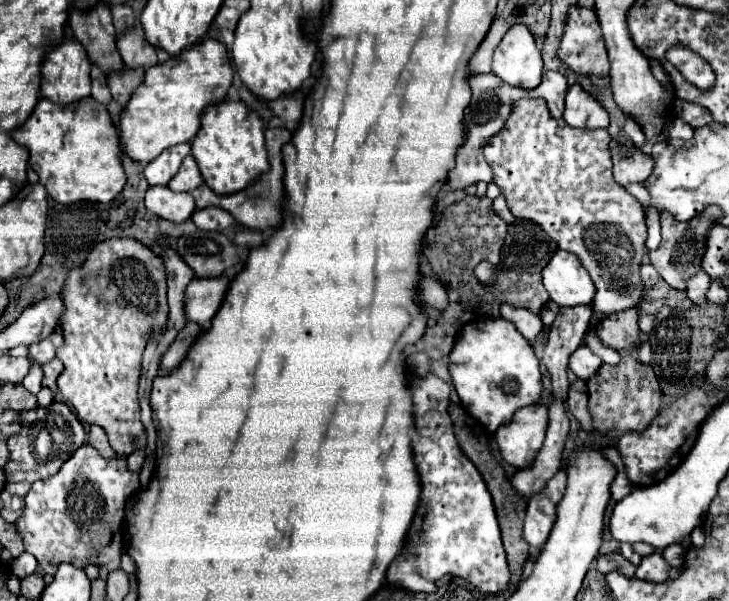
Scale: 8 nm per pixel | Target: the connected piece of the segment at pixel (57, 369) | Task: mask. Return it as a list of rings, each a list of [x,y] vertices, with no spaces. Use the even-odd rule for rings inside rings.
[[[54,359],[54,361],[46,363],[46,365],[44,365],[44,379],[42,379],[42,385],[48,387],[48,389],[52,389],[52,391],[56,391],[56,379],[58,379],[58,375],[60,375],[62,371],[64,371],[62,361]]]

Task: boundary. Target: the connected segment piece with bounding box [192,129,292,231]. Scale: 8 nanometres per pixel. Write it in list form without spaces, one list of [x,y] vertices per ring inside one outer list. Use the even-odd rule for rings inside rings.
[[[268,129],[266,131],[266,147],[268,147],[268,157],[270,157],[270,171],[262,175],[262,179],[258,179],[254,185],[250,185],[248,189],[240,191],[240,193],[234,193],[234,195],[226,195],[226,197],[218,197],[208,185],[202,185],[198,189],[194,189],[194,199],[196,199],[196,205],[198,209],[204,209],[204,207],[222,207],[226,209],[240,225],[248,227],[248,229],[258,229],[258,231],[264,231],[264,229],[274,229],[274,227],[280,227],[282,225],[282,205],[284,205],[284,199],[286,199],[286,191],[284,191],[284,161],[282,161],[282,147],[290,141],[292,133],[288,129]]]

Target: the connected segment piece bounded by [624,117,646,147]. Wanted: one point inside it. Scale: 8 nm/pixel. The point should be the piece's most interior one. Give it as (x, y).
(631, 127)

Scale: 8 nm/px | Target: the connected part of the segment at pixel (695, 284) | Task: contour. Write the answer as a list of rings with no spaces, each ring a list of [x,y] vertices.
[[[700,269],[700,271],[698,271],[698,275],[690,277],[686,293],[688,293],[688,297],[690,297],[694,303],[700,303],[700,301],[702,301],[702,297],[706,297],[708,285],[710,285],[710,277],[706,275],[706,271],[704,271],[704,269]]]

